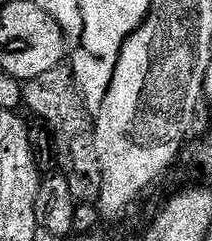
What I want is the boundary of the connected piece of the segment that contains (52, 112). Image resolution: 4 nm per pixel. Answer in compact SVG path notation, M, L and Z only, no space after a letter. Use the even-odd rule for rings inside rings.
M61 65L26 82L23 101L26 109L44 118L42 121L46 129L53 135L53 153L58 169L63 178L69 180L69 192L73 192L76 203L98 203L101 196L101 172L95 147L95 120L70 69Z

